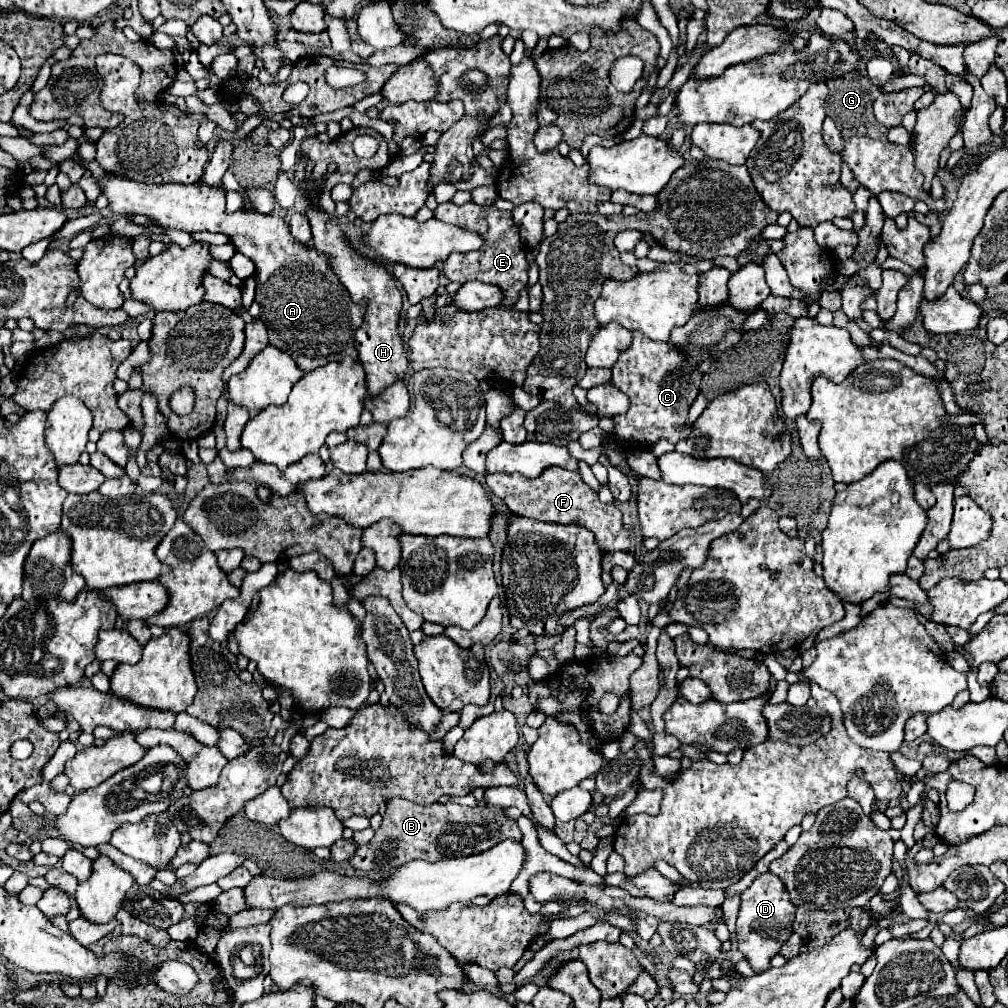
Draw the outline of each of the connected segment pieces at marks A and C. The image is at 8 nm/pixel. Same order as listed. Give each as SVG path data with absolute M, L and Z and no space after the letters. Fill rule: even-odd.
M112 173L98 181L104 187L104 195L110 199L112 213L140 213L152 217L154 223L166 229L180 229L186 233L224 233L238 253L252 259L256 265L256 301L262 309L260 321L268 329L270 343L288 353L300 369L308 373L330 361L358 357L354 333L358 331L358 325L362 325L366 305L350 299L348 289L330 269L330 257L296 241L282 217L262 215L244 207L230 215L226 213L224 191L198 183L146 185L114 177Z
M632 333L632 345L612 367L612 383L630 397L630 409L624 415L614 415L616 437L622 441L634 441L640 447L652 447L660 439L670 443L688 439L692 433L688 409L698 395L700 381L702 375L698 365L678 347L668 341L652 341L644 333Z

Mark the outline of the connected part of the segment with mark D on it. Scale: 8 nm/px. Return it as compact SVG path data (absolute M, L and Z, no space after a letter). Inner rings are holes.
M766 873L766 877L758 877L742 895L742 905L736 921L736 947L748 959L754 973L762 973L770 969L770 959L778 955L780 947L794 933L792 923L796 915L796 907L792 905L782 881L774 877L774 873Z

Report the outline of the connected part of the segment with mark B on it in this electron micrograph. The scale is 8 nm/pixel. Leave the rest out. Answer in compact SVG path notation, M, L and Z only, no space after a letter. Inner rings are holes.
M394 797L388 803L380 829L374 833L372 841L358 847L350 857L350 865L358 871L372 875L390 875L400 865L424 859L442 861L452 857L466 857L482 853L504 839L520 839L520 829L514 819L508 819L504 809L498 805L488 807L462 807L456 803L432 803L416 805L406 799Z

